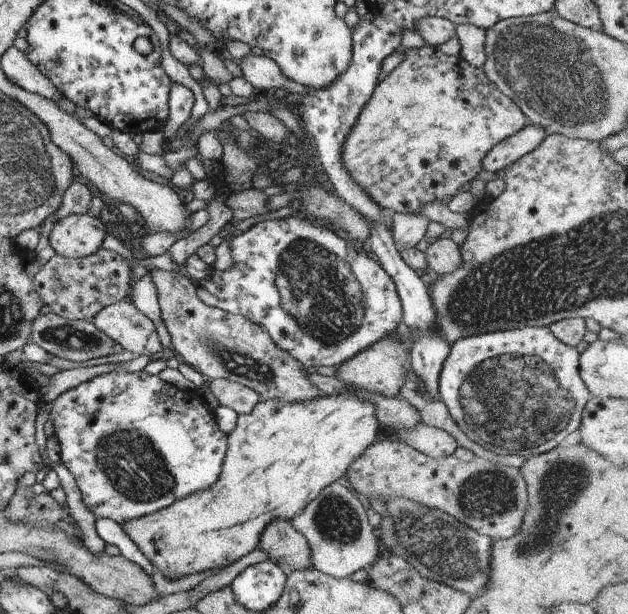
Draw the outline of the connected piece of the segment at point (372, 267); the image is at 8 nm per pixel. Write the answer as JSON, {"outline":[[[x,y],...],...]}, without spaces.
{"outline":[[[299,214],[298,217],[290,216],[279,220],[265,219],[253,224],[247,231],[232,236],[229,245],[233,256],[233,265],[225,271],[213,269],[212,277],[198,281],[196,283],[196,294],[199,299],[209,307],[221,308],[223,311],[227,310],[232,314],[242,315],[267,330],[271,339],[273,339],[273,343],[279,349],[287,351],[287,355],[297,359],[306,369],[315,369],[321,367],[321,365],[325,367],[339,366],[343,361],[355,357],[359,351],[375,345],[379,339],[383,339],[387,335],[393,335],[395,331],[402,328],[403,306],[401,305],[401,298],[397,293],[395,282],[387,275],[383,266],[368,257],[367,250],[357,248],[341,234],[323,227],[321,223],[310,221],[306,216]]]}

